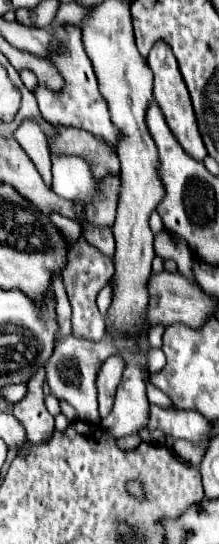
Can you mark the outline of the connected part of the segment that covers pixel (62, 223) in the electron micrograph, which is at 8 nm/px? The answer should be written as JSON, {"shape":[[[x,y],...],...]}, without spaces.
{"shape":[[[50,214],[50,220],[52,224],[56,224],[56,228],[62,232],[62,236],[66,236],[66,240],[72,244],[80,238],[80,224],[78,222],[72,222],[70,218],[64,218],[62,214]]]}

